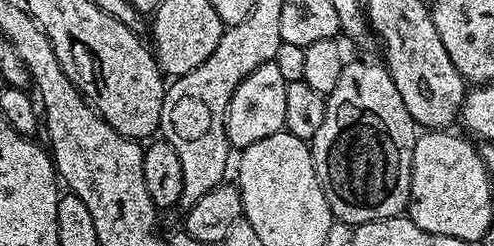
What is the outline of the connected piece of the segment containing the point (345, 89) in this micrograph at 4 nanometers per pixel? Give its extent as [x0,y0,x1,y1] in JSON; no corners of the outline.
[309,60,420,227]

